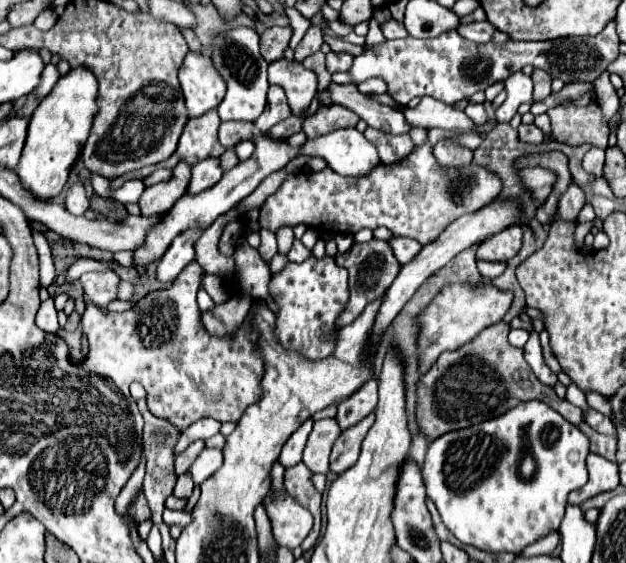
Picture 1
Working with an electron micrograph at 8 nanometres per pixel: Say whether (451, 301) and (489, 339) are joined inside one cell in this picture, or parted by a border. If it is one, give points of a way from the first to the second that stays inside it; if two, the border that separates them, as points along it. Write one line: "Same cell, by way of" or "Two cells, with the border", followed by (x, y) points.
Two cells, with the border (436, 363), (441, 353), (460, 349), (465, 343), (476, 339), (479, 333), (482, 333), (487, 327), (491, 327), (491, 325), (500, 323), (503, 320)

